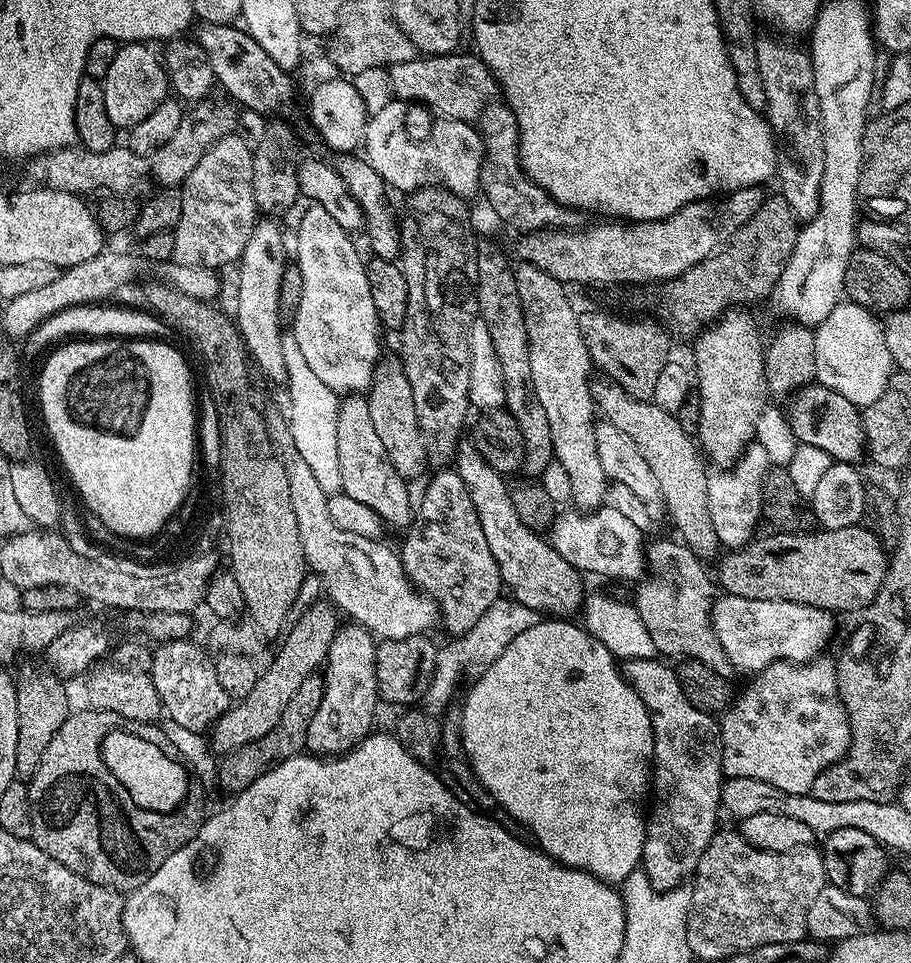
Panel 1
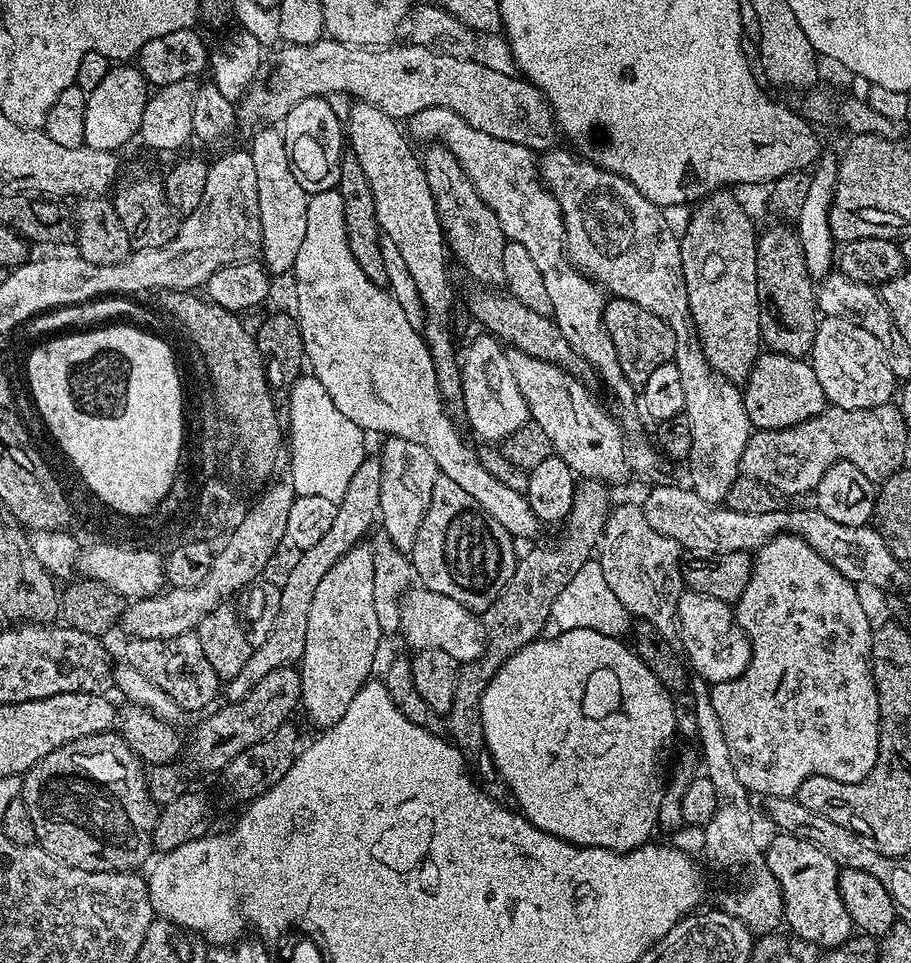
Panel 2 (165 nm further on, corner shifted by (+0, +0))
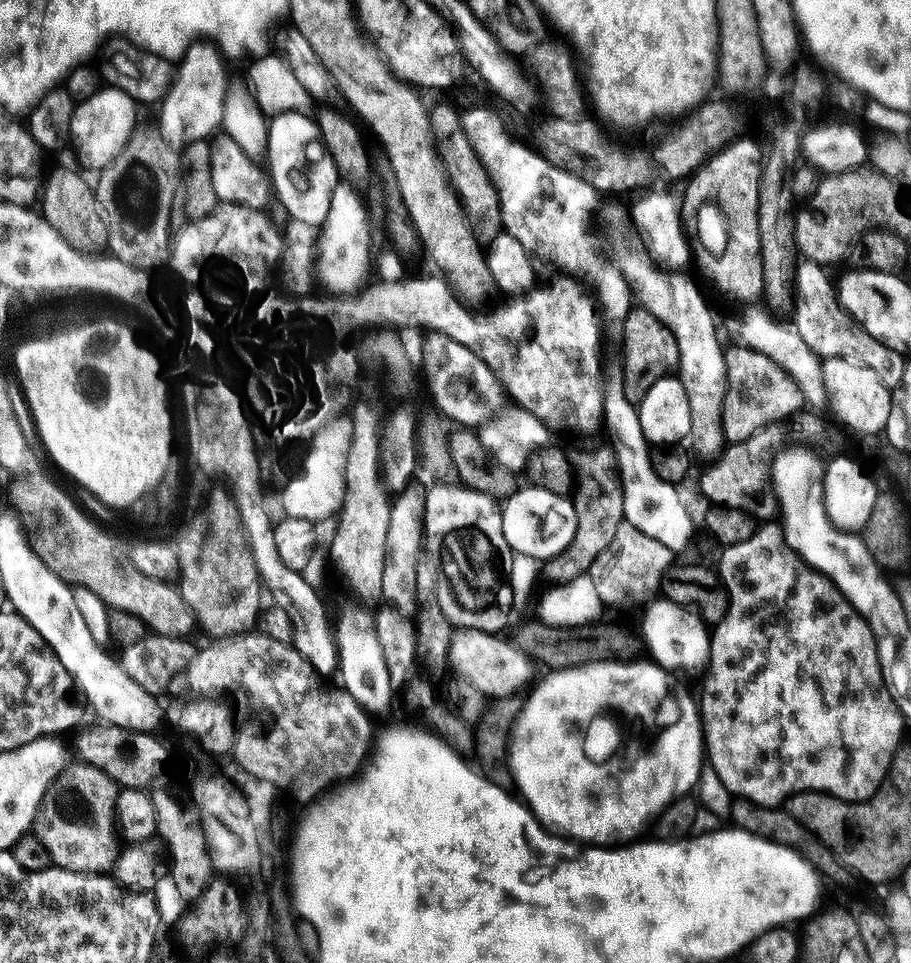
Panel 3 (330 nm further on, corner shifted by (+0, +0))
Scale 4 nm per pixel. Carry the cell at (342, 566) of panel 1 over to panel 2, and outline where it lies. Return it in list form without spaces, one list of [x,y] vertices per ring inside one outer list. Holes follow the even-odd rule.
[[[423,586],[409,587],[401,599],[400,614],[399,635],[404,636],[412,650],[446,650],[459,662],[476,660],[484,652],[486,629],[481,617],[472,609],[454,602],[454,598],[446,598],[446,594],[438,594]]]

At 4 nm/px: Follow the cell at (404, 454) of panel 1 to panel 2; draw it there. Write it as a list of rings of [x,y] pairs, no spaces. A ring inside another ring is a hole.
[[[398,436],[387,437],[383,442],[384,449],[378,452],[381,464],[379,519],[382,522],[384,520],[385,535],[391,540],[392,545],[401,550],[408,550],[418,538],[418,528],[422,526],[422,520],[426,518],[426,510],[430,506],[430,494],[434,494],[434,482],[440,476],[440,468],[430,456],[430,450],[426,446],[420,446],[418,442],[410,442]]]

